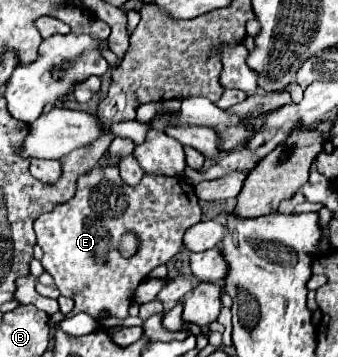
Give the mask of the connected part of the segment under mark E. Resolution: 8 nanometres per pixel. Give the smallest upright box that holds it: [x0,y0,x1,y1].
[35,166,203,320]

